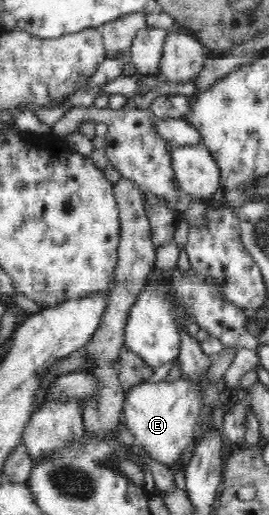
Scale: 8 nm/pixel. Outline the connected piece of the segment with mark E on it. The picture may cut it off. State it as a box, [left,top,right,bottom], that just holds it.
[122,376,203,467]

